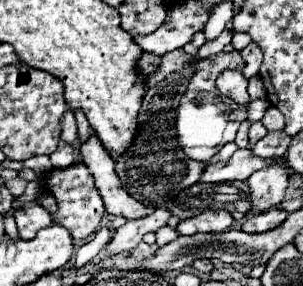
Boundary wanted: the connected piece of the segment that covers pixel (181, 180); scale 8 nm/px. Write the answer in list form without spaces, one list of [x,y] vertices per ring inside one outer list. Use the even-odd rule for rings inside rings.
[[[223,30],[219,38],[203,44],[199,54],[183,70],[169,74],[163,82],[147,88],[145,98],[143,98],[143,108],[139,112],[139,134],[135,138],[135,144],[115,162],[117,176],[129,194],[153,194],[153,202],[157,204],[157,202],[163,202],[165,198],[173,198],[175,194],[179,194],[187,186],[193,186],[195,182],[199,182],[207,164],[189,160],[183,154],[183,150],[179,148],[177,132],[175,132],[177,106],[189,86],[191,74],[195,74],[195,62],[221,52],[227,44],[231,44],[231,38],[233,38],[233,32]]]

